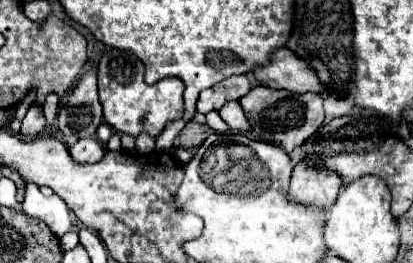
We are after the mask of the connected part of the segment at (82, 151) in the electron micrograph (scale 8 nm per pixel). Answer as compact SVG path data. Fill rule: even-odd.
M79 139L75 145L69 147L69 151L71 151L71 157L81 163L97 163L105 155L103 143L97 139Z

